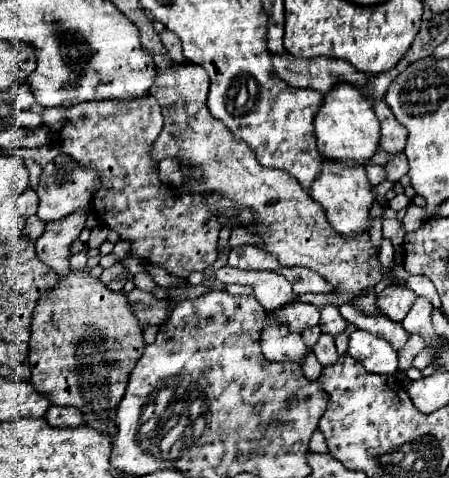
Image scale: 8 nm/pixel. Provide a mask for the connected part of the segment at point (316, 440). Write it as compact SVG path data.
M316 430L314 436L312 436L312 440L310 440L310 452L318 452L318 454L326 454L326 452L328 452L326 440L324 440L324 436L320 434L320 430Z

